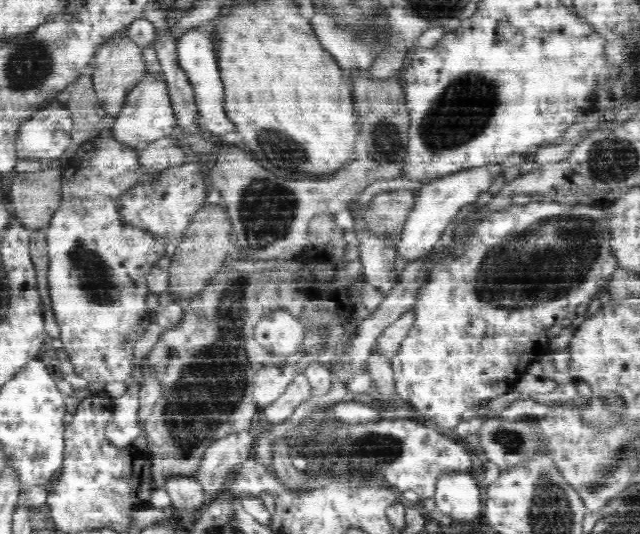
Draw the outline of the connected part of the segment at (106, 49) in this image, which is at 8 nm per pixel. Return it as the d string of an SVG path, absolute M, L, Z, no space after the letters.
M126 31L114 35L100 50L97 50L91 70L88 72L94 85L95 99L102 106L104 114L114 118L121 112L128 94L134 89L145 74L145 59L143 48L128 38Z

